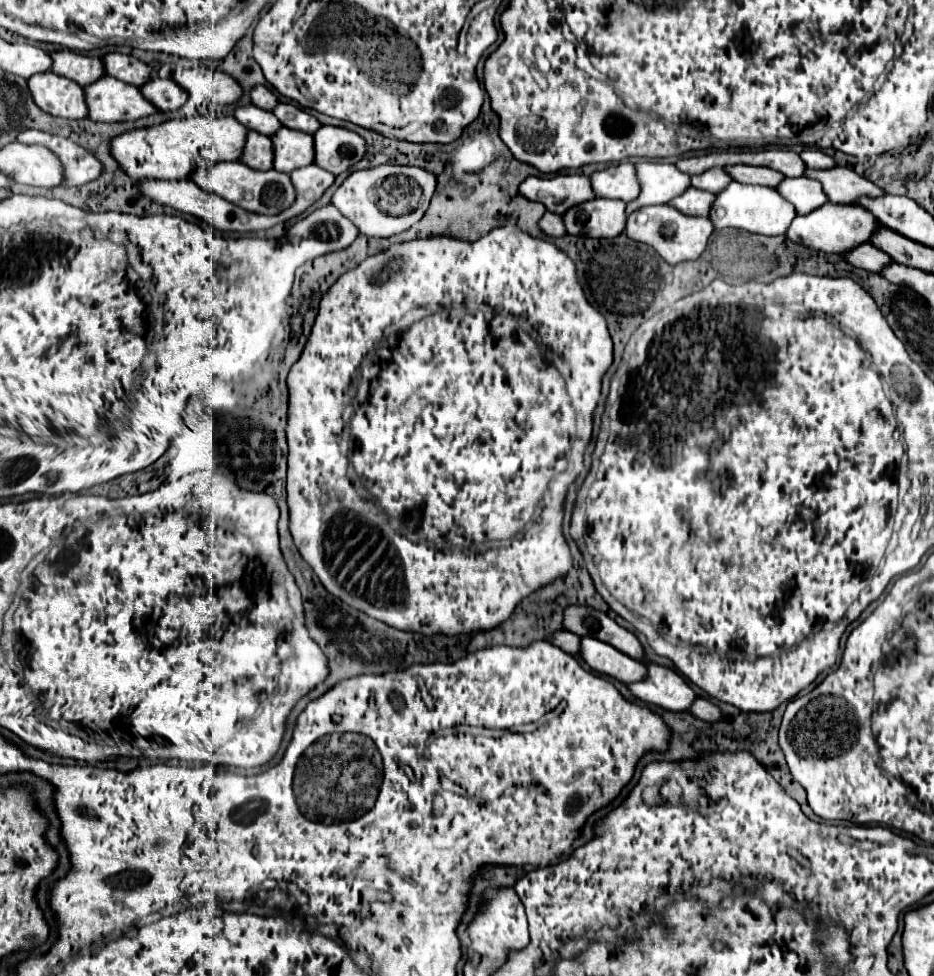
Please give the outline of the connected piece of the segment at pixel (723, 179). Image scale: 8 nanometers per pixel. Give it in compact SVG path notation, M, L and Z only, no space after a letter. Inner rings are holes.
M711 168L705 170L703 174L691 176L691 186L699 188L699 190L707 190L707 192L719 192L723 190L723 186L727 186L731 182L731 178L727 176L727 172L723 168Z

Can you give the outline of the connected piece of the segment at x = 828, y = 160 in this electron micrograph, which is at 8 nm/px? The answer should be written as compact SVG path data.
M805 148L799 156L801 156L801 158L803 158L803 162L807 164L807 168L815 168L815 170L829 170L829 168L833 168L833 166L835 166L833 158L831 158L831 156L827 156L827 154L825 154L823 150L819 150L819 148Z

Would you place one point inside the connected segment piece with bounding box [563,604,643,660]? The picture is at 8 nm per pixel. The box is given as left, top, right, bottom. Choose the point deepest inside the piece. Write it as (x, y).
(581, 620)

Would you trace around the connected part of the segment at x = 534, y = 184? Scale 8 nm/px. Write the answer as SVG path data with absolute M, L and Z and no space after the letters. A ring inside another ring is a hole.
M555 174L555 176L547 176L547 178L539 178L539 176L529 176L525 178L521 184L519 184L519 192L529 198L529 200L537 200L537 202L543 202L545 208L549 212L555 212L555 214L563 214L563 210L575 206L575 204L581 204L581 202L587 202L591 198L595 198L593 190L591 190L591 182L587 176L581 176L581 174Z

